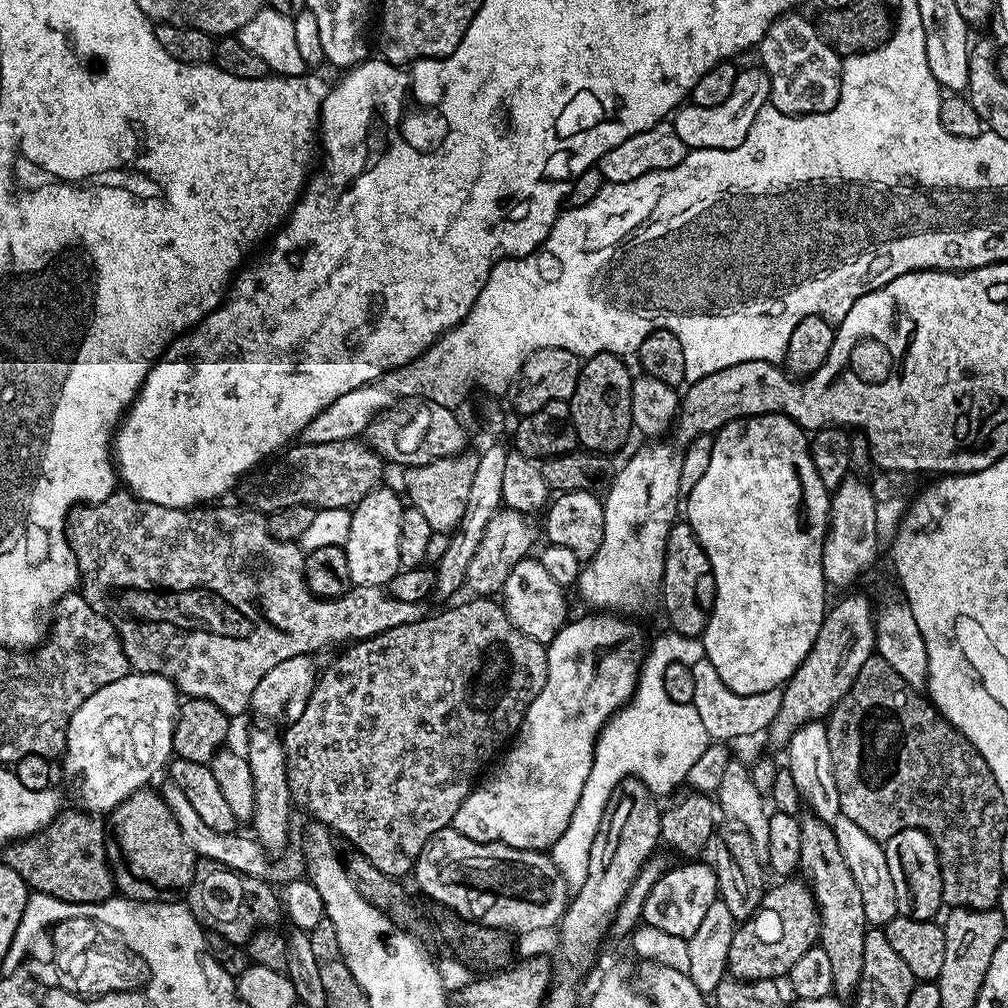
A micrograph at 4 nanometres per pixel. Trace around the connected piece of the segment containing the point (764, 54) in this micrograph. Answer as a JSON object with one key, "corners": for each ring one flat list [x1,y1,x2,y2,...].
{"corners":[[785,14,766,30,758,45,759,63,770,78,771,107,787,116,828,112,840,101,842,57,820,35,817,25,804,16]]}

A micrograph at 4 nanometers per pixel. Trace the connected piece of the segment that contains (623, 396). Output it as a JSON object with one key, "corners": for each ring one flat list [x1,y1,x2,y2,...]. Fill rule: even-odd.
{"corners":[[603,352,587,357,580,365,578,374,578,386,574,386,574,394,570,401,572,410,572,425,576,431,576,439,581,449,589,452,598,452,601,454,613,454,628,440,628,435,634,432,632,422,632,407,630,398,632,397,633,373,628,373,628,368,621,357]]}

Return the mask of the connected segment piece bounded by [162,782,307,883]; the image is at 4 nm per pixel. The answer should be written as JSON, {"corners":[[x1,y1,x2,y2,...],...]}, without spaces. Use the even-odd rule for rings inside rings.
{"corners":[[171,782,165,783,165,788,162,788,162,795,166,806,174,814,174,818,178,822,179,829,182,830,183,836,193,850,195,850,197,857,205,860,216,861,219,864,226,865,230,869,243,876,258,877,260,879,267,879,272,874,276,878,282,878,285,883,290,881,303,879,307,873,307,861,304,859,303,853,296,850,296,852,283,851,281,858,273,866,268,858,269,851,261,842,254,836,240,836,241,833,224,833,211,829,209,825,202,818,198,818,198,813,194,811,194,806,190,806,190,802,186,798,186,794,182,794,182,790,176,784]]}

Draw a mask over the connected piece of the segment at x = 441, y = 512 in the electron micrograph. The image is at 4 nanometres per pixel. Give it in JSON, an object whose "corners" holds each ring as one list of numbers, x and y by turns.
{"corners":[[465,450,458,456,438,458,429,464,403,469,405,492,403,495,411,507,426,517,426,522,430,522,433,532,451,534,459,529,462,514,466,514,466,501,470,499,474,470,478,470,476,456,470,453,471,451]]}

